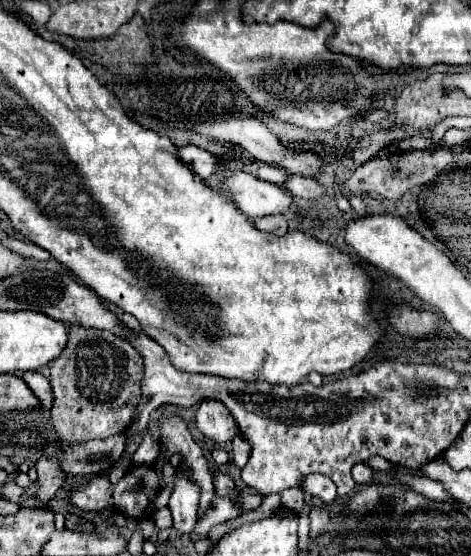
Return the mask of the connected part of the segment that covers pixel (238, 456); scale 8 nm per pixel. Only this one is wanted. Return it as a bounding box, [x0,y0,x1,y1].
[233,435,251,467]

